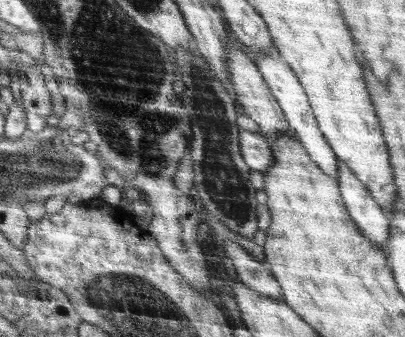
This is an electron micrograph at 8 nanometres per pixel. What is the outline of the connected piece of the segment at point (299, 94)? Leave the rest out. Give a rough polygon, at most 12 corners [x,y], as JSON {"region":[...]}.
{"region":[[277,53],[254,54],[298,142],[332,178],[339,157],[299,77]]}

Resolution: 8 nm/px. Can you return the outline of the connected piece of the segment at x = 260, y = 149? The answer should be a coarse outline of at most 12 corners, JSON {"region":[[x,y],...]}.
{"region":[[240,130],[240,155],[252,170],[268,172],[274,151],[260,132]]}

